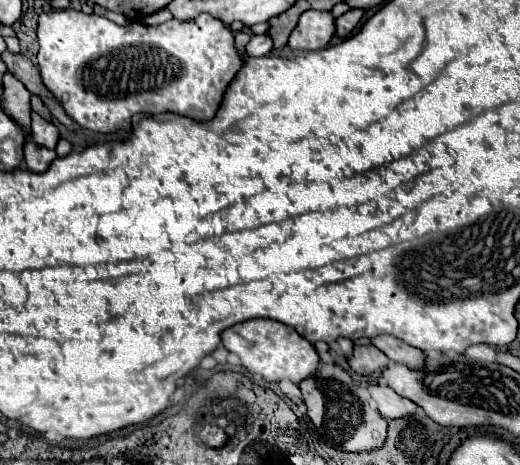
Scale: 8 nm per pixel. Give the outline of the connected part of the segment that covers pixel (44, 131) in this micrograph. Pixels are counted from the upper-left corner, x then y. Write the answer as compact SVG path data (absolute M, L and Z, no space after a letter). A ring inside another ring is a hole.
M31 111L31 139L47 149L55 149L59 131L53 123L47 123L43 117L39 117L35 111Z

